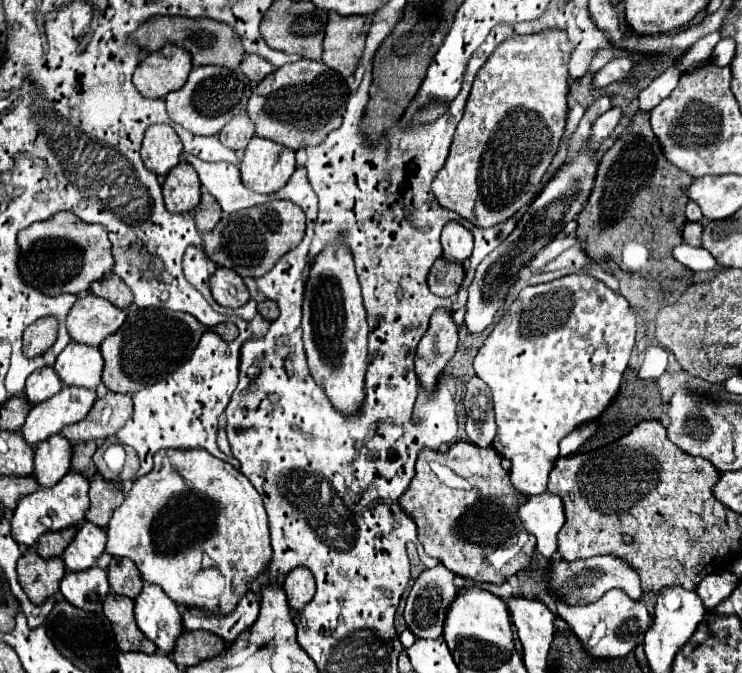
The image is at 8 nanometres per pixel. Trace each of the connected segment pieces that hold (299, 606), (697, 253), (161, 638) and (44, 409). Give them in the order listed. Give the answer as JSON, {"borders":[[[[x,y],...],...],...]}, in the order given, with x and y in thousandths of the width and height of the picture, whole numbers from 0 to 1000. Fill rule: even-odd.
{"borders":[[[[400,844],[400,847],[392,847],[381,865],[381,877],[387,883],[387,895],[392,900],[395,909],[400,906],[408,906],[422,883],[425,883],[425,862],[422,862],[422,853],[414,847],[414,844]]],[[[920,361],[911,366],[907,370],[906,377],[911,386],[935,404],[968,398],[965,386],[947,367],[933,367]]],[[[209,868],[193,871],[182,889],[182,918],[187,936],[222,975],[233,975],[239,948],[247,942],[247,918],[239,897]]],[[[85,574],[80,585],[71,591],[47,600],[26,639],[42,663],[50,663],[53,657],[69,651],[71,645],[80,645],[88,633],[109,627],[123,603],[128,597],[128,582],[120,579],[93,579]]]]}

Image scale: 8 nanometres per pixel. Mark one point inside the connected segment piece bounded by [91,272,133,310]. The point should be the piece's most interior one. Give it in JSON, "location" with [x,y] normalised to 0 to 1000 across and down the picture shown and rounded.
{"location":[148,426]}

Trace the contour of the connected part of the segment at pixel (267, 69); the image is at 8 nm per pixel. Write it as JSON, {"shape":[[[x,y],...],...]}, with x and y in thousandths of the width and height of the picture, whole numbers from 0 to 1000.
{"shape":[[[333,80],[330,86],[327,86],[327,92],[325,92],[325,107],[336,116],[336,119],[341,119],[341,122],[352,122],[360,110],[365,110],[368,104],[371,104],[371,98],[368,95],[363,95],[357,86],[352,86],[352,83],[346,83],[346,80]]]}

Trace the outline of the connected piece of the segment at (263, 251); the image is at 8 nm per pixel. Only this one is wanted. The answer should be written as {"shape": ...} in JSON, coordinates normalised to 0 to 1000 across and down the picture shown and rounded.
{"shape":[[[373,297],[373,318],[363,306],[346,306],[298,324],[287,345],[274,348],[274,371],[292,395],[314,398],[327,413],[349,413],[363,404],[384,374],[395,371],[408,351],[411,315],[389,297]]]}

